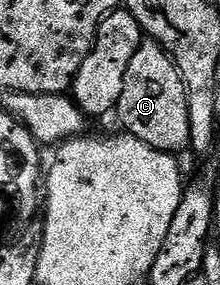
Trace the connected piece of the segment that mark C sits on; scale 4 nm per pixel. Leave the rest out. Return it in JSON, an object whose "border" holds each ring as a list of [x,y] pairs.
{"border":[[[142,41],[141,47],[135,52],[135,56],[127,68],[127,80],[123,80],[123,96],[119,96],[119,104],[115,114],[116,117],[121,117],[121,122],[125,125],[122,127],[128,133],[143,140],[151,148],[178,152],[177,150],[186,149],[189,146],[189,117],[187,116],[185,85],[173,58],[157,42]]]}

